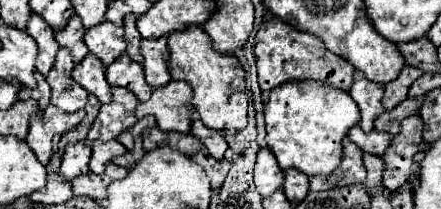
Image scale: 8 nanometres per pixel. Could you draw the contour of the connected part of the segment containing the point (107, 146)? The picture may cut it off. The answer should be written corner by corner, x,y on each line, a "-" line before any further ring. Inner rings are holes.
93,141
93,155
91,155
91,171
93,173
103,173
105,171
105,163
111,161
117,155
123,155
127,149
119,143
119,141

